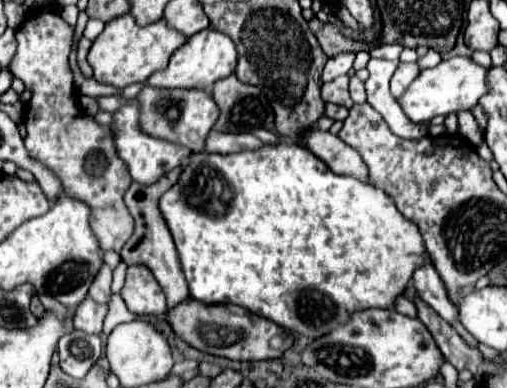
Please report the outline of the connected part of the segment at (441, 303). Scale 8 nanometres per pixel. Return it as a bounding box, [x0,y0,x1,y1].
[413,256,459,326]

